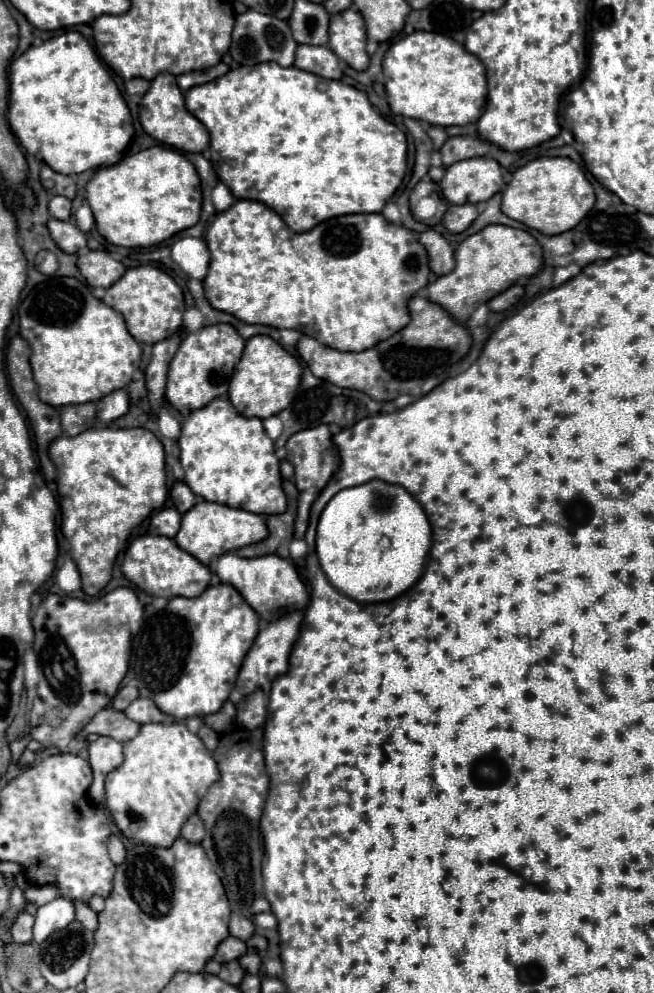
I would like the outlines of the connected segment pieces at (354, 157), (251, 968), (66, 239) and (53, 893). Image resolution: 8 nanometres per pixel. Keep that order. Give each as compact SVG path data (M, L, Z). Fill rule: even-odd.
M267 61L267 63L257 63L253 67L231 69L229 73L225 73L223 77L211 81L211 83L191 87L191 91L185 93L185 105L207 127L207 131L211 135L209 157L213 161L213 169L215 169L217 177L231 189L233 197L235 199L255 199L255 201L265 203L275 213L279 213L279 217L293 231L309 231L311 227L315 227L331 217L339 217L339 215L347 215L347 213L379 213L385 207L385 203L391 199L391 195L397 191L397 187L401 185L405 171L407 171L407 137L405 137L405 133L373 109L365 91L359 91L359 89L345 85L341 81L311 75L297 67L279 67L277 63Z
M245 953L239 957L239 965L251 973L251 975L259 975L261 973L261 959L257 953Z
M51 217L47 227L49 227L49 233L51 233L51 239L65 253L79 253L83 247L87 247L85 233L81 233L75 227L75 223L71 223L71 221L59 221L59 219Z
M37 885L35 889L27 889L27 891L25 891L25 899L27 899L27 901L33 901L33 903L39 907L39 905L43 905L43 903L59 897L59 893L61 893L61 891L59 891L57 887Z

